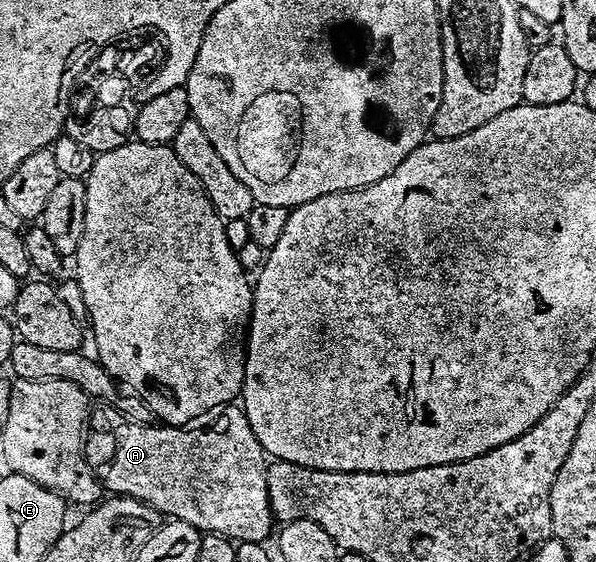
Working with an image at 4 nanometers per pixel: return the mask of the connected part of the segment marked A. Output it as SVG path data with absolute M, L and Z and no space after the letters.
M114 405L101 406L94 406L89 412L85 459L106 492L130 495L132 499L151 505L170 520L178 519L196 531L223 535L237 543L265 543L268 535L270 538L274 534L275 520L269 510L267 493L267 456L240 406L226 406L216 416L218 419L202 431L197 425L171 427L152 422L137 423Z

